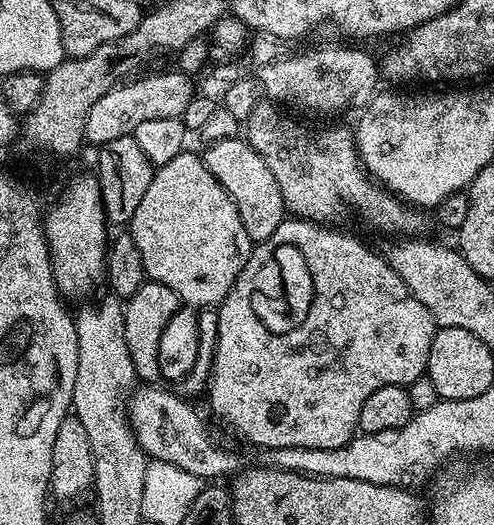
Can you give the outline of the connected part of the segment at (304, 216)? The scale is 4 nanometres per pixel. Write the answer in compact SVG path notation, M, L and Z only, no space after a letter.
M268 100L258 102L247 123L247 141L271 170L282 192L285 209L294 219L333 224L336 218L354 210L367 225L385 234L417 236L424 231L421 229L425 226L425 218L420 209L402 202L396 194L389 193L369 177L361 164L352 129L329 126L326 130L312 130L280 112L285 113Z

